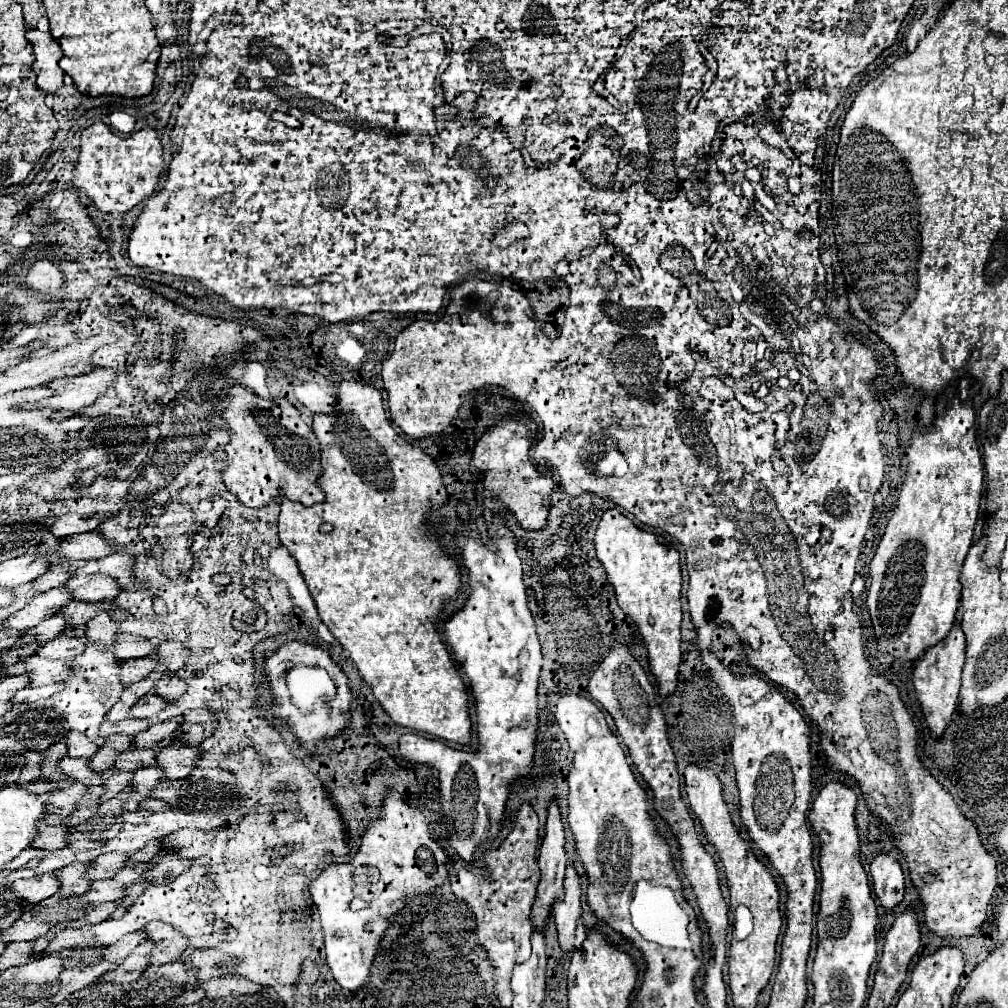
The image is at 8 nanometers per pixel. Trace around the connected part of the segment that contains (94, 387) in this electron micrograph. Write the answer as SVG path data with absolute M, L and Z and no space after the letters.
M93 369L87 375L55 379L49 383L49 389L55 389L57 395L51 397L47 405L55 411L79 411L83 407L89 407L99 395L107 391L115 377L117 373L113 369Z

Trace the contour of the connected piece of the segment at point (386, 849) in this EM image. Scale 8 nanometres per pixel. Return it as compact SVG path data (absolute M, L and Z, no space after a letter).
M389 791L385 797L385 803L381 807L383 817L379 821L373 821L369 829L363 835L363 845L347 865L329 865L323 869L323 873L311 881L311 897L317 905L323 933L325 933L325 951L327 951L327 965L335 977L335 981L351 991L357 993L361 987L367 985L371 965L375 959L375 953L381 947L381 939L385 935L385 929L391 927L391 919L401 913L401 909L407 905L407 897L415 895L431 895L437 887L441 887L447 881L451 861L447 853L441 849L441 841L433 839L433 827L441 825L439 815L435 811L427 809L413 809L405 805L401 795L397 791Z

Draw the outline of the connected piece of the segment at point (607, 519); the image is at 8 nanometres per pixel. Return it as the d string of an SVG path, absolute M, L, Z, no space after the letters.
M617 509L605 511L595 531L595 551L601 561L607 583L613 585L615 597L623 613L637 625L637 633L647 649L649 669L657 679L659 695L669 697L677 687L681 663L681 567L675 547L665 547L655 533L641 531Z

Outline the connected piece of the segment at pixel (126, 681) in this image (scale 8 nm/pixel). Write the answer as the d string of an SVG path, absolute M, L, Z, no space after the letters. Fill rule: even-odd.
M141 657L141 659L131 659L125 663L127 673L121 677L123 685L131 685L135 681L143 681L149 677L149 673L157 671L157 661L151 657ZM137 677L137 679L135 679Z

